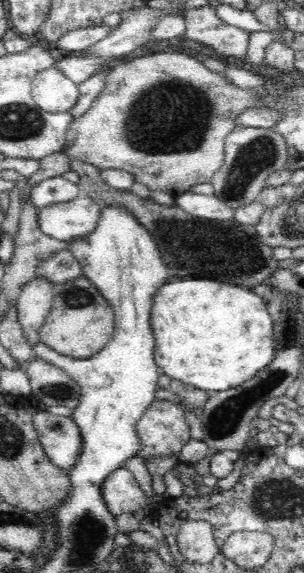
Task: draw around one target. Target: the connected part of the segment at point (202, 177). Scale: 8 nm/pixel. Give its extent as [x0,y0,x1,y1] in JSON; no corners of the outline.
[64,51,252,196]

